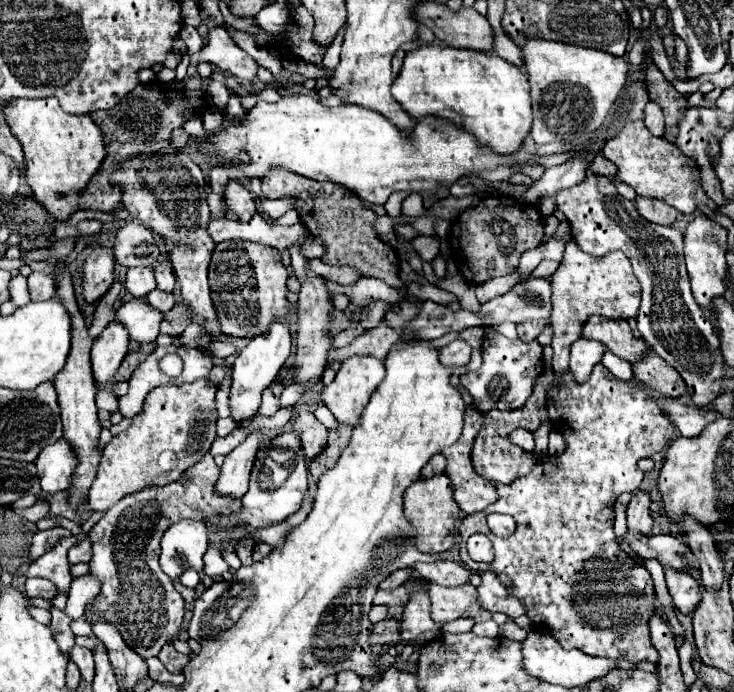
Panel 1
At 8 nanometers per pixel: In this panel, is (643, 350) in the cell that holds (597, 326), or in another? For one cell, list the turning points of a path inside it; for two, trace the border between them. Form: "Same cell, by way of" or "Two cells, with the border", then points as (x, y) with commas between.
Same cell, by way of (615, 331)

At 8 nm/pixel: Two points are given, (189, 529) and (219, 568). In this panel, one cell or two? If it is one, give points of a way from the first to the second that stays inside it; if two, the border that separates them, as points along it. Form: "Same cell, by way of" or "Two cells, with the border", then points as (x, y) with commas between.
Two cells, with the border (201, 572), (204, 566), (204, 555), (208, 549), (208, 546), (211, 544)

